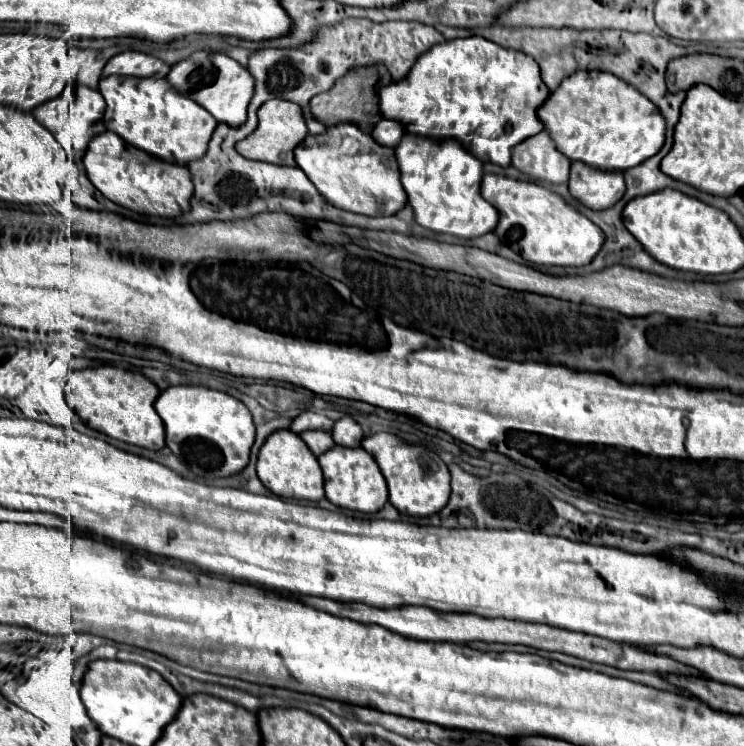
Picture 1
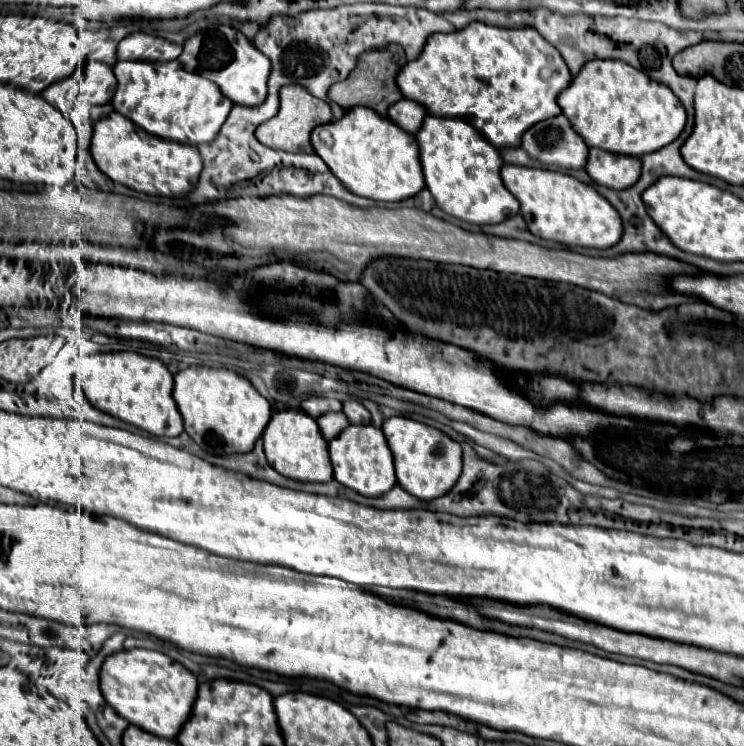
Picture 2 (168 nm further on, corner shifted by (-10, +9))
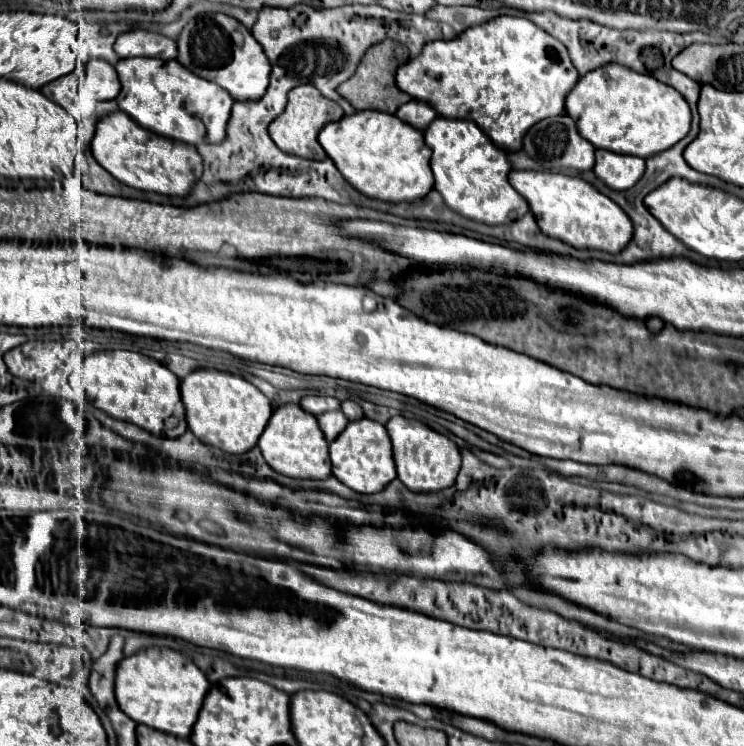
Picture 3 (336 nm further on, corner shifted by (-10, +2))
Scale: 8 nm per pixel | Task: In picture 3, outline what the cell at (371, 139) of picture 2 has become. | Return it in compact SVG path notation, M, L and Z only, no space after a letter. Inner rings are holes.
M357 111L335 123L327 123L319 133L319 143L345 181L371 199L387 203L415 201L433 189L433 173L429 167L431 149L425 145L423 133L395 115Z

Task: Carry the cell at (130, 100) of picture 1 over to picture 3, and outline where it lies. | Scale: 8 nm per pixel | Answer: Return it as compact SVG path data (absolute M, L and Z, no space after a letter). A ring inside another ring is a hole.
M131 57L121 59L115 65L121 81L121 93L117 105L141 127L181 143L221 143L225 139L225 127L229 121L233 99L219 85L193 75L181 63Z

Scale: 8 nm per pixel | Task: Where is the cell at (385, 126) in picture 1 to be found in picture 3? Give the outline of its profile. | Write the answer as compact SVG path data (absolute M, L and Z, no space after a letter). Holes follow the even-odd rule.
M409 101L409 103L401 105L395 115L419 131L425 131L425 127L437 117L435 109L421 101Z

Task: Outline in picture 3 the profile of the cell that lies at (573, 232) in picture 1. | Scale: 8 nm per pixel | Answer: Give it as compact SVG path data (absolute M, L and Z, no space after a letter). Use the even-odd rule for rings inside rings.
M511 171L509 183L527 199L539 229L547 237L555 237L575 249L597 249L607 253L619 253L631 241L633 225L625 211L581 177L545 171Z

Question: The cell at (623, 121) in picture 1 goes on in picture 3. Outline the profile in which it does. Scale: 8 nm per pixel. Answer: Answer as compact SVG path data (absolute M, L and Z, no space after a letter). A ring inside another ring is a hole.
M609 63L583 75L567 95L565 111L575 119L579 135L593 143L593 147L641 159L673 147L691 127L689 105L673 87L619 63Z

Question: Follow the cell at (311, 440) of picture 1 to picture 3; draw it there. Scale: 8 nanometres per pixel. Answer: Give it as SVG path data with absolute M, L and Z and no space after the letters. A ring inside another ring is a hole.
M331 411L327 415L319 415L317 421L319 421L319 427L327 441L335 439L343 431L343 427L347 427L347 423L349 423L341 411Z

